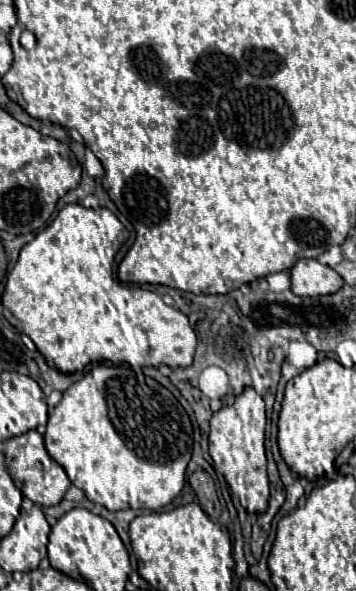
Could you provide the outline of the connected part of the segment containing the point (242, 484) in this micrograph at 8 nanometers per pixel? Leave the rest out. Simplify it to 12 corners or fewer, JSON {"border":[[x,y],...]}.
{"border":[[247,388],[211,418],[209,454],[241,506],[269,506],[265,402]]}

